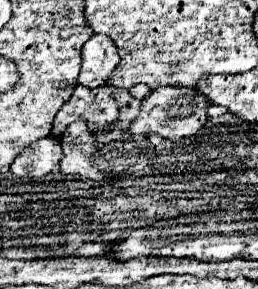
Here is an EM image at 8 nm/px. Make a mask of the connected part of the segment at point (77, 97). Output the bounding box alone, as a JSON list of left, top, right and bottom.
[52,86,118,136]

